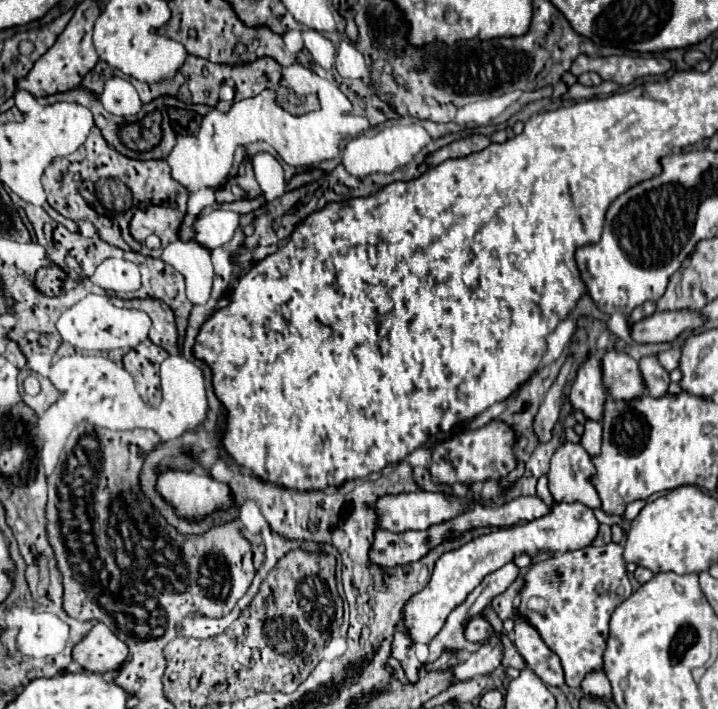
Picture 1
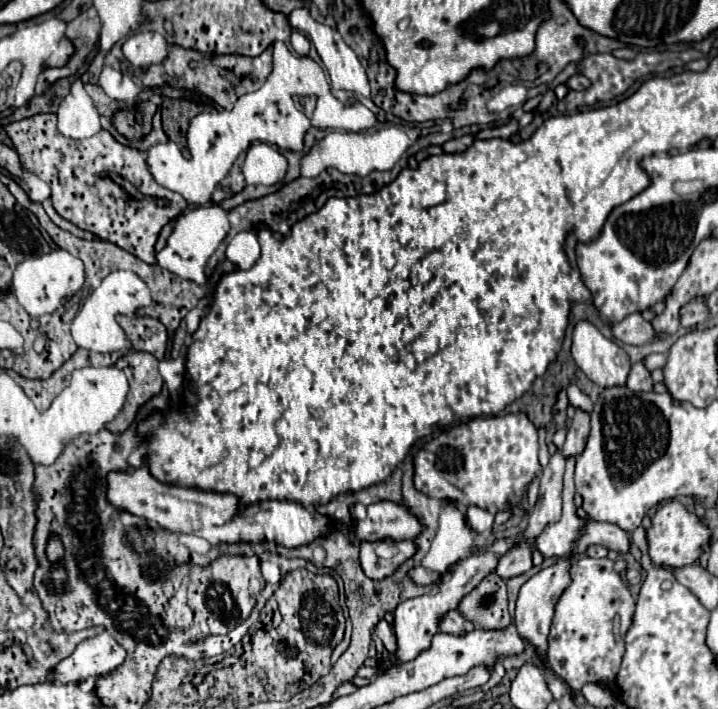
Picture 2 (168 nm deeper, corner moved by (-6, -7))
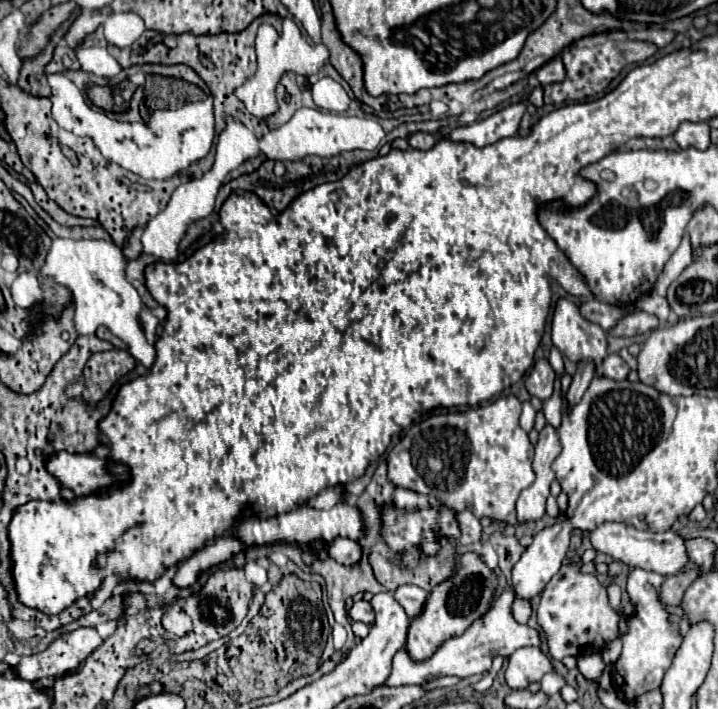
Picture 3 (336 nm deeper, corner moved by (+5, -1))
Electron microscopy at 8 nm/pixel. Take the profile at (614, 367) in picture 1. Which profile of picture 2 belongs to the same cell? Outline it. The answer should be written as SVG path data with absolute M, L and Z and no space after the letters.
M579 322L573 330L571 354L577 366L601 388L625 386L631 360L623 348L605 338L593 324Z

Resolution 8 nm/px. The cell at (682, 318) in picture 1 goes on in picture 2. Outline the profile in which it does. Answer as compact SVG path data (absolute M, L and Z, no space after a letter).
M631 314L631 316L627 316L627 320L613 324L613 336L617 340L621 340L623 344L643 346L643 344L655 340L657 332L653 330L651 322L641 318L641 314Z

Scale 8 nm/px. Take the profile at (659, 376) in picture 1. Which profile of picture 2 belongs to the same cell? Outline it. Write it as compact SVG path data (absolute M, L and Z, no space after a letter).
M635 362L631 366L629 378L627 378L627 388L633 392L653 392L651 372L641 362Z

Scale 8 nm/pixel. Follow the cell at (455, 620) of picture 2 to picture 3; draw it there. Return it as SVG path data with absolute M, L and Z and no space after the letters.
M400 586L392 592L392 596L396 598L396 602L404 608L404 612L414 618L416 614L420 614L422 606L424 606L424 598L428 596L426 590L418 588L418 586Z

